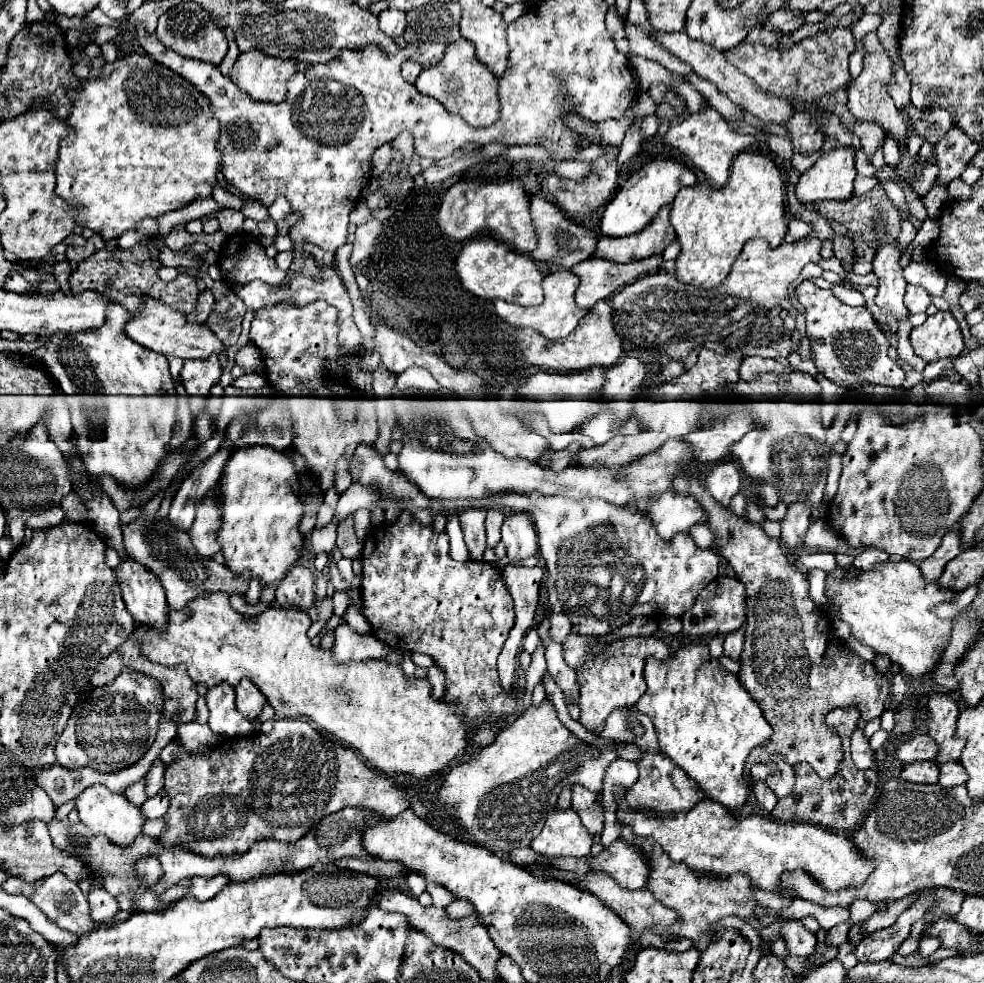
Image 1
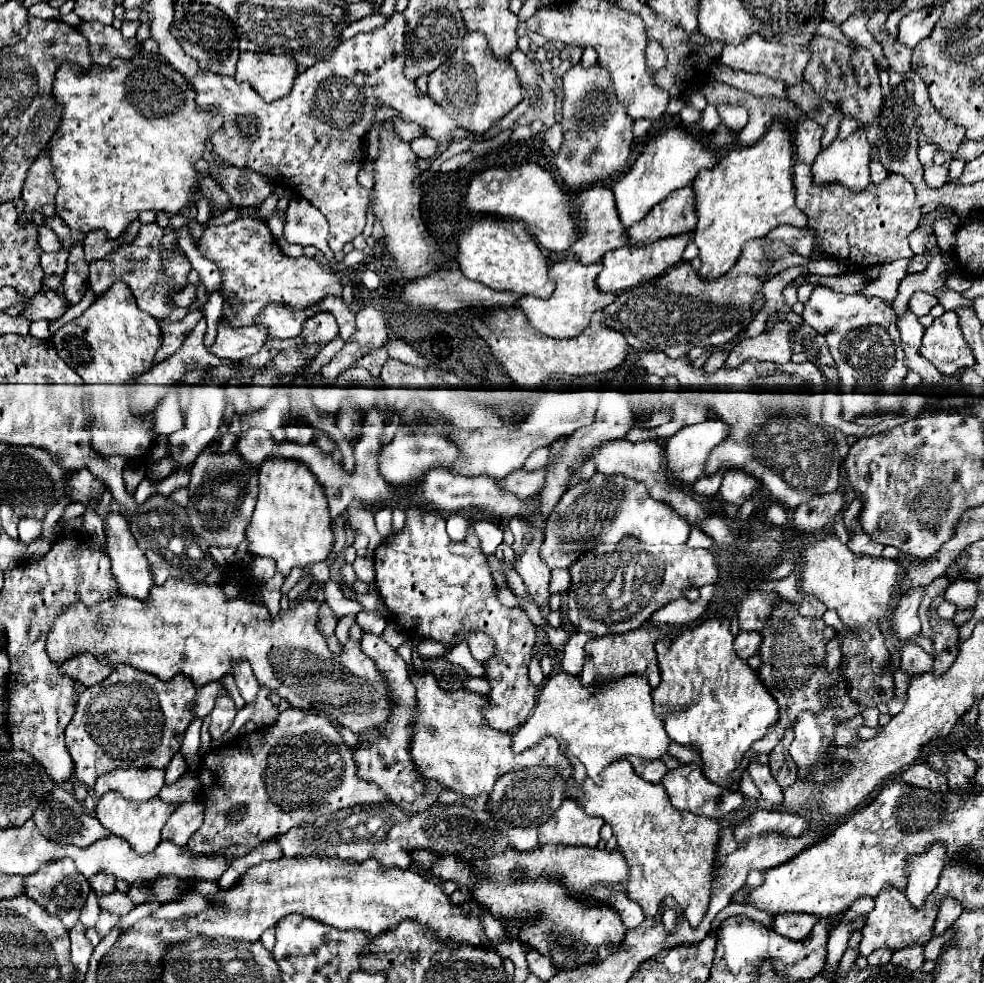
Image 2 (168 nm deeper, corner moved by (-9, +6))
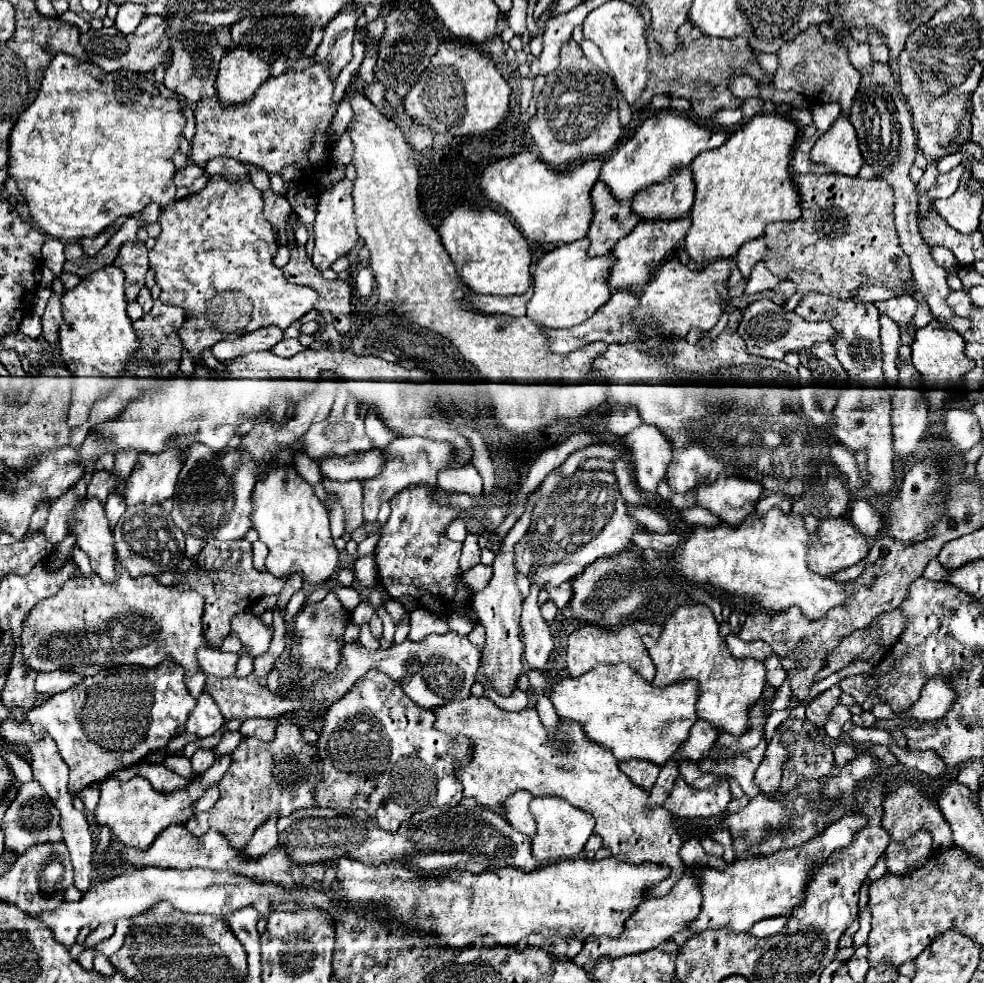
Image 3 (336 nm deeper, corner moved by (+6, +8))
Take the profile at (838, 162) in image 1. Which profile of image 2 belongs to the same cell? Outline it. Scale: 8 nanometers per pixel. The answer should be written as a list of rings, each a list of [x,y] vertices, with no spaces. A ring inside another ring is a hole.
[[[859,129],[849,139],[835,139],[811,165],[813,183],[841,183],[853,191],[865,189],[869,185],[869,153],[871,145],[865,129]]]

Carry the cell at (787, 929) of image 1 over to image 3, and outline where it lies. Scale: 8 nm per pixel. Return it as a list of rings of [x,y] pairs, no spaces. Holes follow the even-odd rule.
[[[772,917],[772,919],[764,919],[764,921],[758,921],[754,923],[754,927],[750,929],[750,935],[754,937],[770,937],[770,935],[776,935],[784,925],[786,925],[786,917]]]

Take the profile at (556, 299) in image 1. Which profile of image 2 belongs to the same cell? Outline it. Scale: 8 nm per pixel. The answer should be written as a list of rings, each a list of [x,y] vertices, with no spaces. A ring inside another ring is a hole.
[[[567,257],[559,263],[555,263],[549,269],[549,279],[555,283],[555,291],[549,299],[533,299],[533,297],[521,297],[517,301],[517,307],[525,313],[529,323],[539,329],[541,333],[549,337],[577,337],[587,325],[591,315],[597,309],[603,309],[615,301],[615,295],[611,293],[599,293],[595,287],[595,277],[599,275],[601,265],[581,265],[579,259]]]

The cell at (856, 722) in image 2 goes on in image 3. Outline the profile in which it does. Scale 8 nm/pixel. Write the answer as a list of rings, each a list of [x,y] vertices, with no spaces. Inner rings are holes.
[[[834,685],[830,687],[826,693],[818,695],[806,709],[806,719],[814,725],[824,725],[828,719],[828,713],[838,705],[838,697],[840,697],[840,687]]]

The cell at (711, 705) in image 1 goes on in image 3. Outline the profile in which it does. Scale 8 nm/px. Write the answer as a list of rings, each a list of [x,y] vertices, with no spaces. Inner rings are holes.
[[[684,605],[678,607],[666,621],[658,639],[642,637],[654,665],[656,665],[656,687],[666,687],[676,681],[696,679],[700,685],[698,717],[724,729],[732,735],[742,735],[748,723],[748,707],[754,705],[764,691],[766,667],[762,661],[752,657],[736,659],[726,647],[726,641],[718,635],[718,621],[714,619],[708,605]]]

